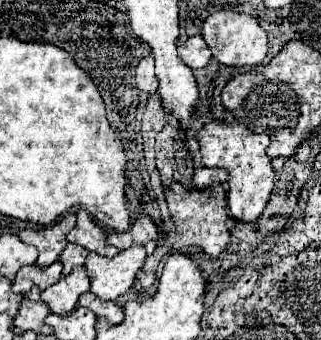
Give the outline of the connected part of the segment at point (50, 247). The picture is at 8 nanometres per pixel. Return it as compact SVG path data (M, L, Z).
M66 215L62 221L58 221L52 227L34 231L34 229L22 229L18 233L18 237L24 243L30 243L34 247L38 247L38 261L36 265L40 267L48 267L54 261L58 261L58 255L62 253L62 249L68 245L66 241L66 233L76 225L76 215Z

